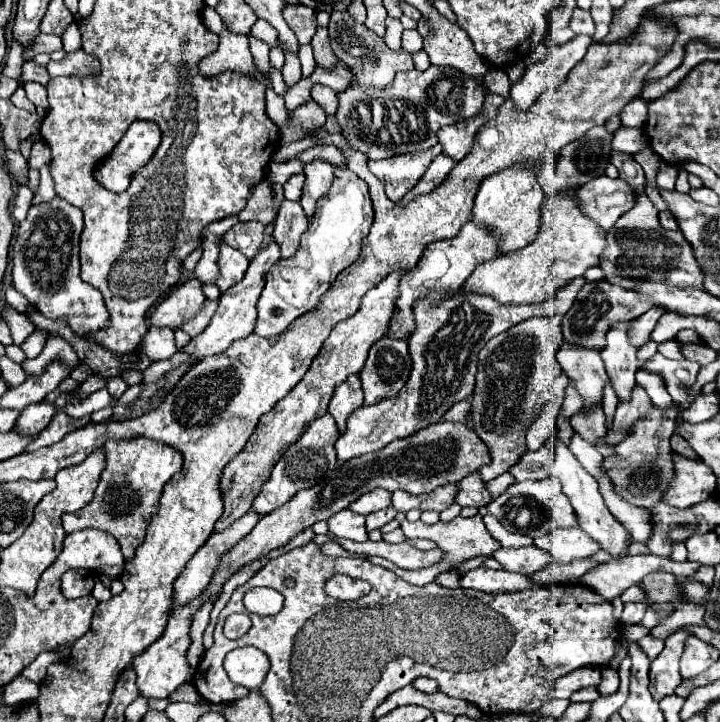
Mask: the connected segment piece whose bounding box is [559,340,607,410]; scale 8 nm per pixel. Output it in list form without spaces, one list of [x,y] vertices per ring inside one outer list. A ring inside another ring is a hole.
[[[563,340],[559,350],[559,362],[563,366],[563,372],[577,384],[577,390],[585,400],[583,410],[601,402],[607,374],[599,350],[583,348]]]

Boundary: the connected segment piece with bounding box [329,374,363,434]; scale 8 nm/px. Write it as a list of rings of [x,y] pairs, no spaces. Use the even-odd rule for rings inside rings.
[[[357,374],[349,376],[345,382],[341,382],[335,392],[333,398],[329,402],[329,414],[335,418],[339,432],[345,432],[345,424],[347,418],[351,416],[353,410],[357,410],[359,406],[363,406],[363,392],[361,392],[361,380]]]

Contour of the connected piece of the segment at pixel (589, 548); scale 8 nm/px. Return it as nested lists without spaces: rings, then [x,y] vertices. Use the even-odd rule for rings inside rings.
[[[561,528],[551,534],[535,538],[535,546],[551,552],[555,560],[575,560],[581,556],[595,554],[601,546],[587,538],[587,534],[581,528]]]

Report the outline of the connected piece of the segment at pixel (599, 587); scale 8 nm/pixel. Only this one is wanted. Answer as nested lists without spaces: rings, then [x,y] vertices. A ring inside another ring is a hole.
[[[633,556],[633,558],[621,558],[611,560],[607,564],[601,564],[597,572],[587,572],[583,576],[583,584],[593,588],[595,592],[601,592],[605,600],[613,600],[621,596],[621,592],[629,586],[639,584],[647,574],[651,572],[669,572],[675,576],[691,576],[695,574],[699,564],[695,562],[673,562],[671,558],[659,558],[659,556]]]

